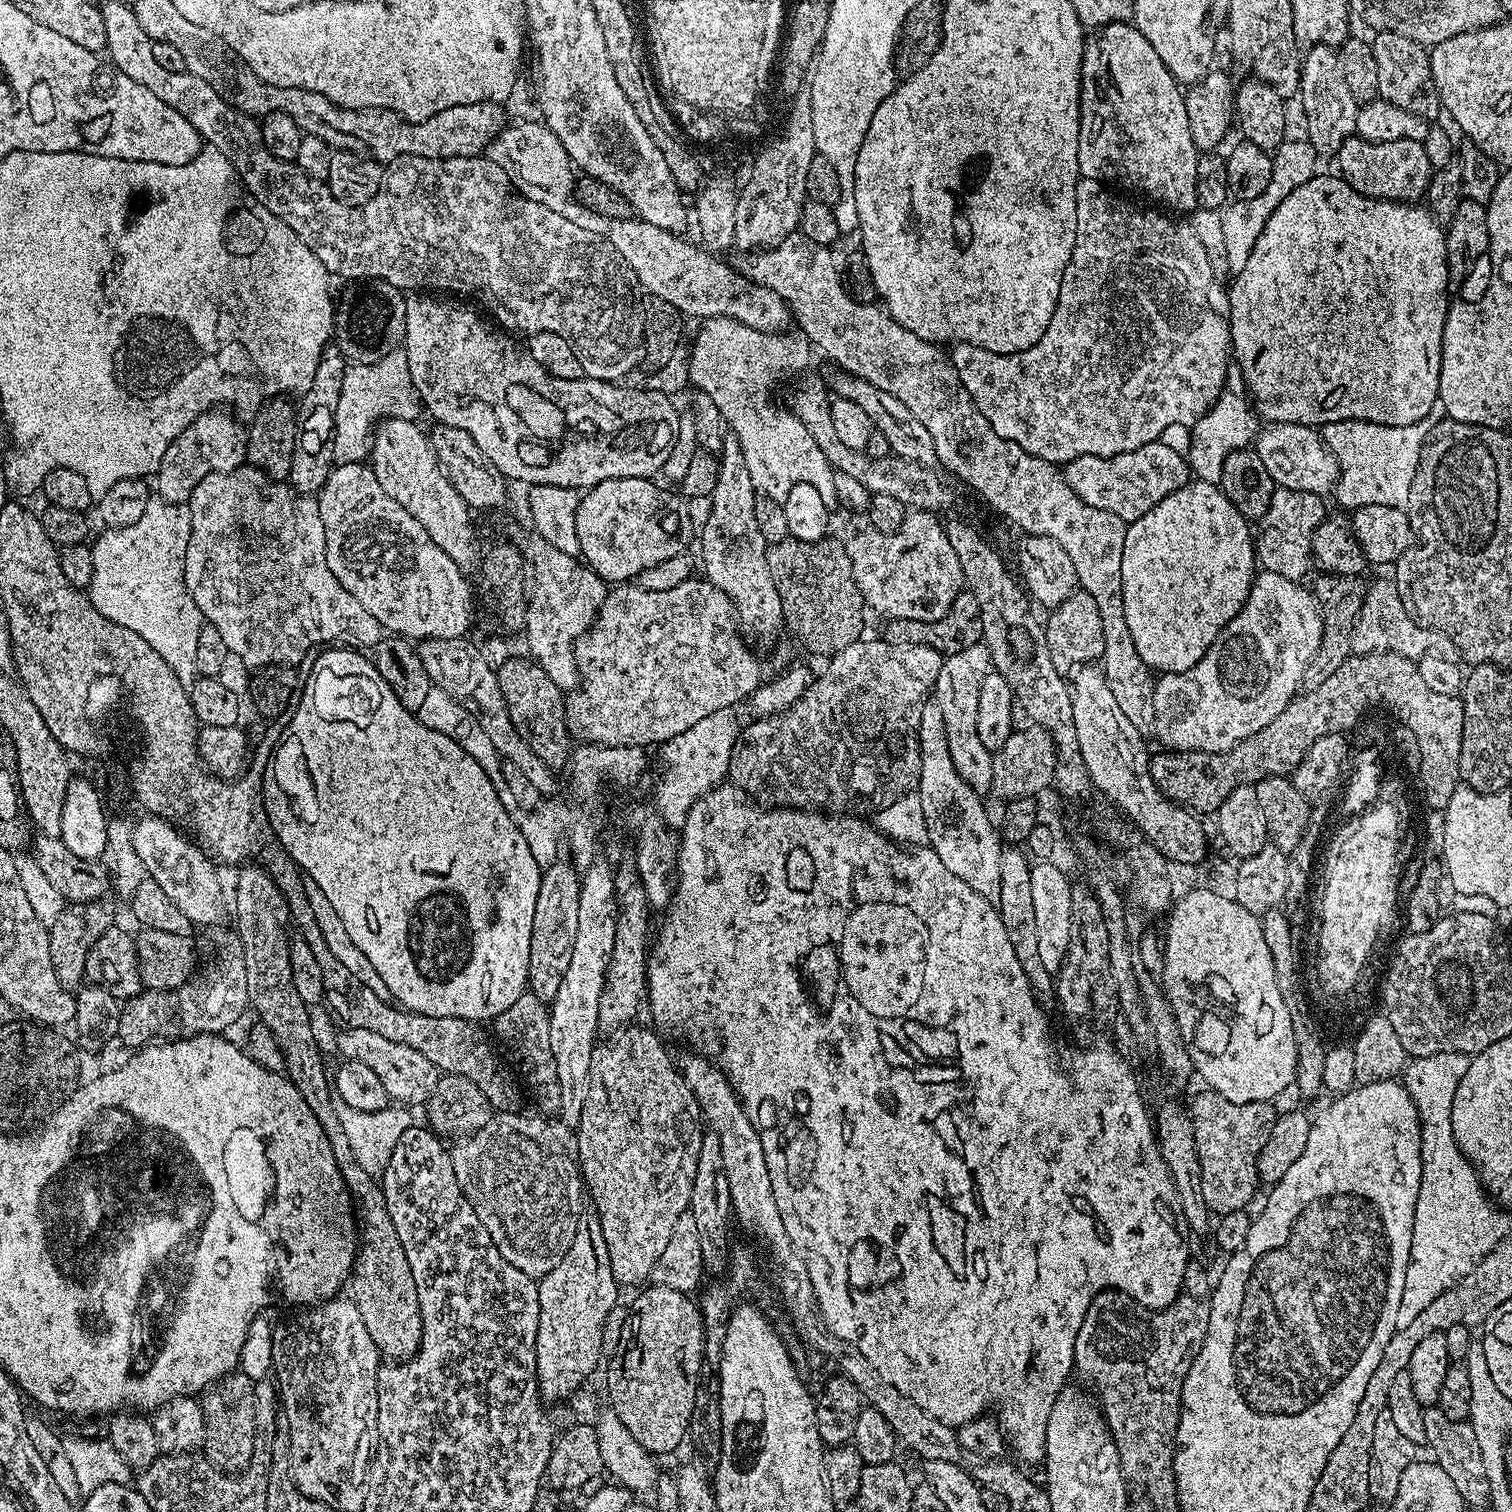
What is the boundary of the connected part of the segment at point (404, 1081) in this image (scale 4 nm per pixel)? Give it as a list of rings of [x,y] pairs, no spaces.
[[[344,1028],[341,1036],[336,1040],[336,1048],[341,1052],[344,1060],[353,1060],[354,1062],[363,1062],[378,1074],[378,1079],[382,1081],[382,1086],[386,1086],[389,1101],[398,1103],[400,1106],[412,1106],[408,1104],[427,1105],[430,1094],[434,1086],[440,1080],[442,1075],[440,1069],[430,1062],[430,1058],[425,1058],[418,1050],[410,1050],[410,1046],[402,1046],[402,1042],[390,1042],[390,1038],[382,1038],[382,1034],[374,1034],[374,1030],[358,1030],[357,1028]]]

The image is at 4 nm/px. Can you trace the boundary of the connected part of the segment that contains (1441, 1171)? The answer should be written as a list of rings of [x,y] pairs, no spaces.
[[[1443,1052],[1429,1056],[1417,1056],[1407,1061],[1402,1072],[1402,1083],[1408,1089],[1410,1098],[1418,1110],[1420,1119],[1420,1141],[1422,1142],[1422,1182],[1418,1190],[1418,1202],[1414,1210],[1414,1234],[1410,1242],[1410,1262],[1406,1266],[1406,1286],[1402,1286],[1402,1302],[1398,1302],[1397,1328],[1410,1326],[1438,1294],[1442,1294],[1450,1286],[1454,1286],[1494,1246],[1498,1246],[1501,1236],[1510,1231],[1509,1213],[1503,1207],[1497,1206],[1484,1191],[1476,1167],[1462,1154],[1452,1129],[1452,1103],[1454,1090],[1458,1090],[1458,1082],[1462,1074],[1466,1074],[1468,1061],[1467,1052]]]

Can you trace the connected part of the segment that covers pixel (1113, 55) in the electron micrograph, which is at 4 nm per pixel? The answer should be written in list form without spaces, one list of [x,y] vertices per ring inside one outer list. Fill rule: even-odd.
[[[1108,24],[1093,36],[1084,45],[1080,75],[1081,177],[1137,188],[1142,195],[1180,212],[1195,209],[1198,153],[1190,138],[1181,85],[1135,24]]]

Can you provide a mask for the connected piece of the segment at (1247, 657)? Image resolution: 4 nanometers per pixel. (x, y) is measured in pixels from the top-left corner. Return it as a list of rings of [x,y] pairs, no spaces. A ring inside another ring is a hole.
[[[1257,571],[1256,579],[1252,581],[1250,594],[1246,598],[1242,610],[1225,626],[1222,634],[1218,634],[1216,643],[1210,646],[1210,650],[1206,650],[1203,658],[1194,666],[1190,666],[1190,670],[1166,672],[1156,680],[1154,722],[1151,731],[1156,732],[1157,738],[1164,743],[1161,745],[1165,749],[1173,752],[1225,752],[1233,748],[1238,742],[1250,738],[1250,734],[1258,734],[1258,730],[1262,730],[1262,726],[1274,722],[1274,718],[1278,718],[1278,714],[1282,714],[1282,710],[1286,710],[1286,706],[1292,700],[1292,697],[1301,691],[1302,674],[1306,670],[1310,658],[1314,658],[1314,650],[1318,650],[1318,642],[1322,642],[1323,629],[1324,623],[1320,617],[1320,606],[1316,603],[1316,597],[1312,595],[1311,587],[1305,586],[1303,588],[1302,585],[1295,584],[1290,577],[1283,576],[1280,572]]]

